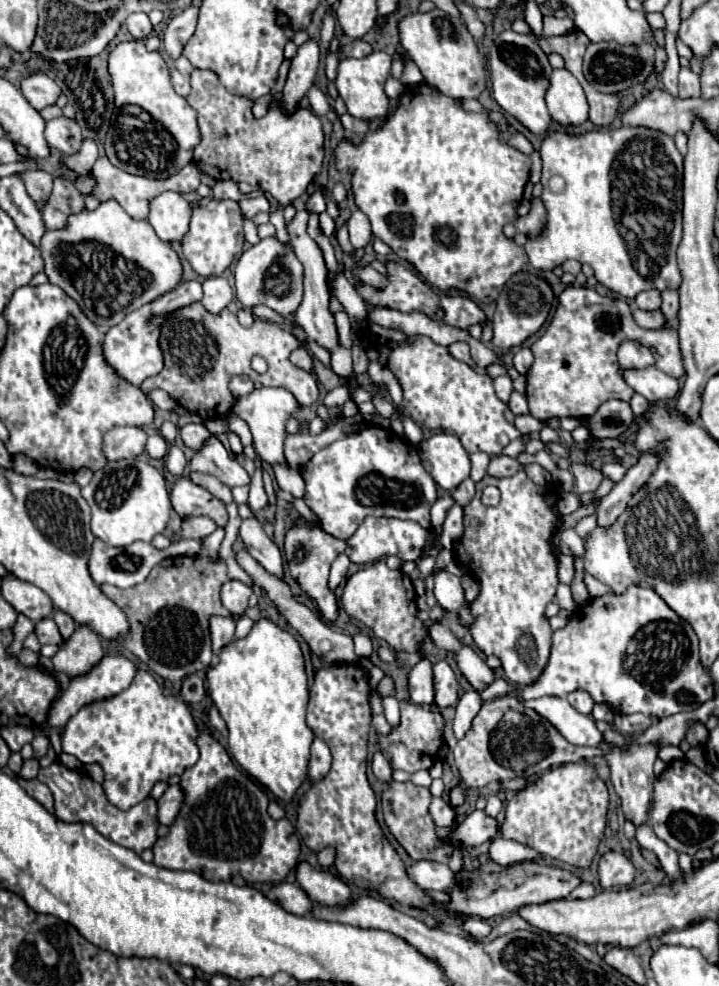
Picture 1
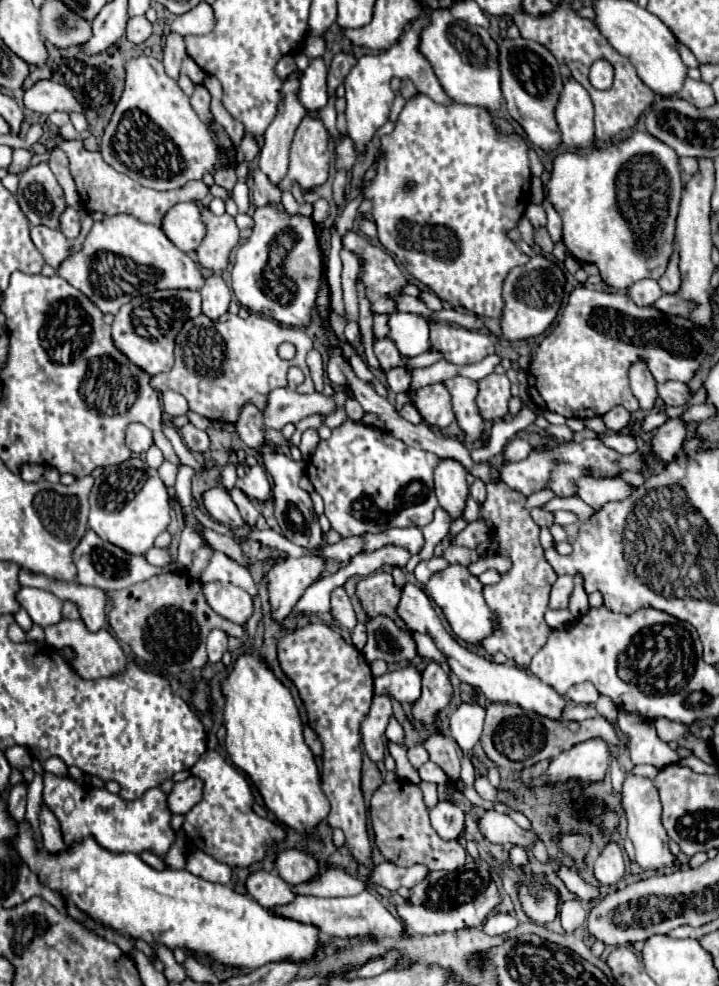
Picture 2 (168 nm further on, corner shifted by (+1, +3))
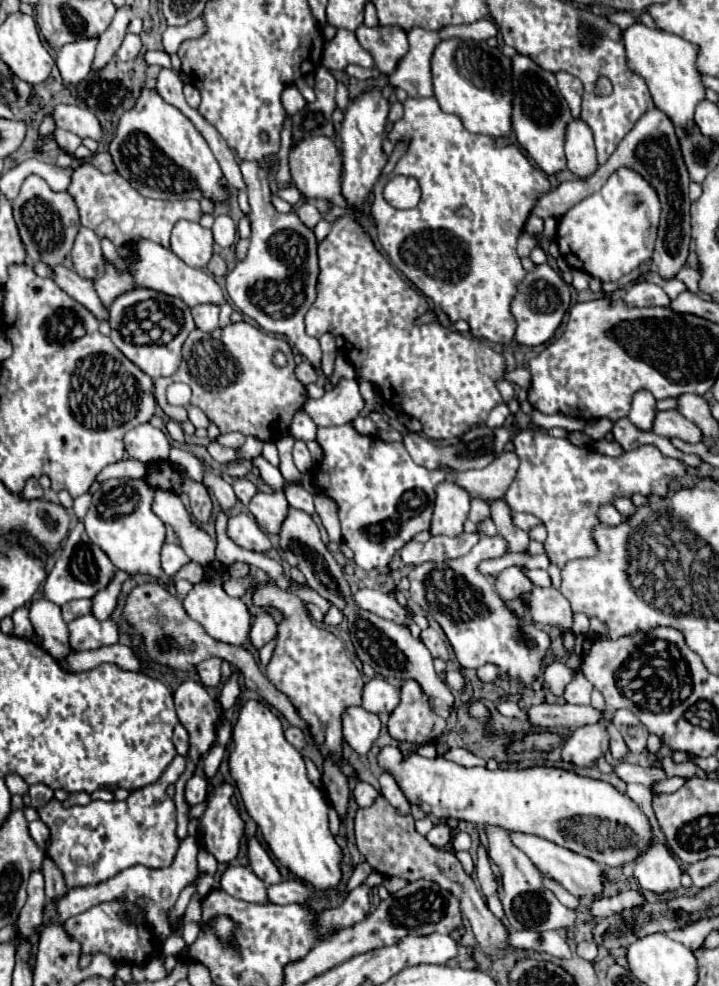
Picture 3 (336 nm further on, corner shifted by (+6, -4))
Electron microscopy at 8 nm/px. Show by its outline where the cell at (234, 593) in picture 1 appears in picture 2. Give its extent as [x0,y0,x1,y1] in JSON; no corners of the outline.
[202,582,254,624]

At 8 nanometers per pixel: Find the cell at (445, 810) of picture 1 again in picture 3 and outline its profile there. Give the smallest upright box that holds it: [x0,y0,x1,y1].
[427,823,451,847]

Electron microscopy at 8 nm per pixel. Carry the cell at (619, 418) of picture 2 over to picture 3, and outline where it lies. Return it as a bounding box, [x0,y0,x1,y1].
[611,419,702,468]

